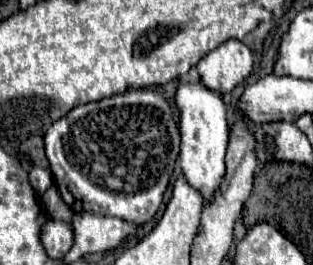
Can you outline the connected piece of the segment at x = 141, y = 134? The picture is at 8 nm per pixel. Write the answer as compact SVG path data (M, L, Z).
M129 88L123 94L107 96L97 102L75 106L63 118L53 122L43 136L49 168L63 202L73 210L97 216L117 216L135 224L149 222L159 206L175 170L179 156L179 124L175 120L173 102L147 88Z

